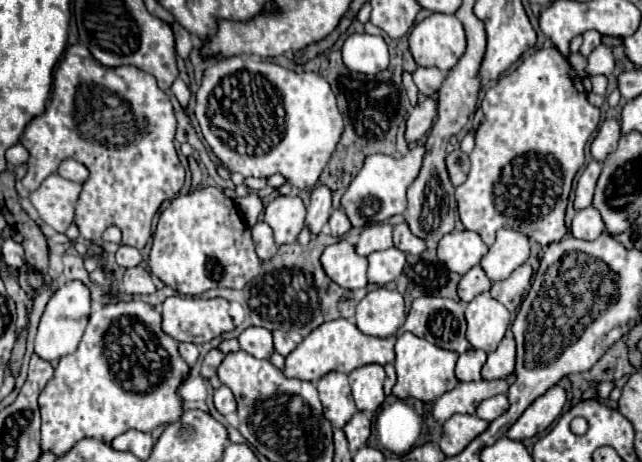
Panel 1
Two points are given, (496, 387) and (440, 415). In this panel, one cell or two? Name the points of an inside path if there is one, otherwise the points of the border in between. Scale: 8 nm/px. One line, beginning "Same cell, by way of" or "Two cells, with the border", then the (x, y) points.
Same cell, by way of (451, 398)

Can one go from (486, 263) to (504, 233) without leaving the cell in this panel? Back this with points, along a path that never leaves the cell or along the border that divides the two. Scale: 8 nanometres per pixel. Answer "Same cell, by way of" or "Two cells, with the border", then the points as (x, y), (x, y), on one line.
Same cell, by way of (502, 250)

